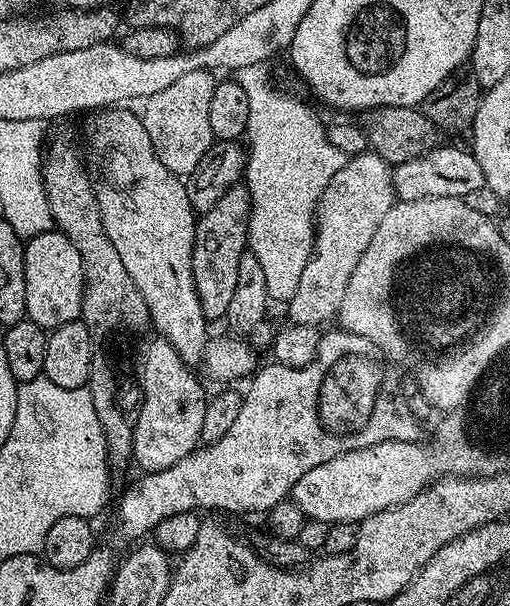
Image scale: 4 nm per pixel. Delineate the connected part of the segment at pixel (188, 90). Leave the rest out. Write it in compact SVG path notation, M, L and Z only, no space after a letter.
M210 70L185 73L173 85L145 100L144 107L147 108L141 111L145 133L149 133L149 141L153 141L157 157L161 157L161 165L174 175L190 176L211 148L215 134L209 129L209 101L213 101L216 82L216 76Z

